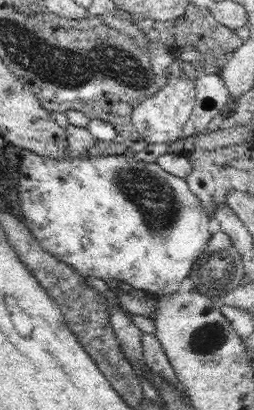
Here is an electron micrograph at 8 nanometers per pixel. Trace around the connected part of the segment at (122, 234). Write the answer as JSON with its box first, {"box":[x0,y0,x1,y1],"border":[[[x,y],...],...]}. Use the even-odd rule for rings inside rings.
{"box":[17,151,211,295],"border":[[[27,151],[22,156],[17,196],[25,224],[42,249],[70,265],[85,278],[123,281],[155,295],[172,295],[189,277],[194,261],[208,247],[211,217],[185,178],[164,171],[158,162],[145,163],[128,154],[63,158]]]}

